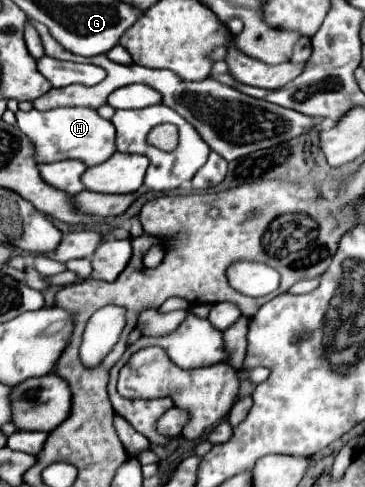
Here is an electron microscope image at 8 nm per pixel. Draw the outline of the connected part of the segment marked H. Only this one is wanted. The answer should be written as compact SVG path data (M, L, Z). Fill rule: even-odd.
M62 106L54 110L30 110L30 112L16 112L16 120L20 130L34 142L38 162L58 162L58 160L82 160L88 166L96 166L108 160L116 152L116 128L110 120L104 120L92 108L76 108L76 106Z

